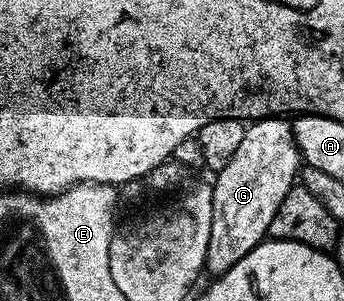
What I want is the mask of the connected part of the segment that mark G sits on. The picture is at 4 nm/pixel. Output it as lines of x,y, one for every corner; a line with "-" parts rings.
287,117
258,118
245,129
242,144
238,144
238,152
230,156
230,164
226,164
226,168
218,171
215,175
216,182
211,183
214,212
210,224
210,244
206,244
204,261
204,270
207,273
219,276
230,272
230,268
234,268
234,264
238,264
238,260
242,260
246,252
250,252
268,238
270,220
274,220
274,212
282,208
282,200
286,200
292,187
297,185
301,169
300,149
296,147
292,135
292,123

